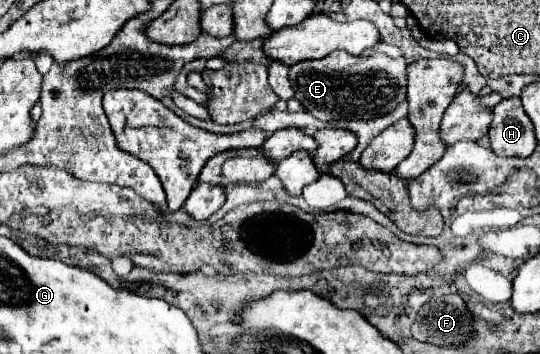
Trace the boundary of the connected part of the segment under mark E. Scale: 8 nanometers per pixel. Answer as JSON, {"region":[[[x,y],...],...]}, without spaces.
{"region":[[[378,42],[368,56],[352,56],[344,50],[330,52],[320,60],[304,60],[290,66],[294,98],[318,120],[370,120],[384,116],[406,100],[406,60],[396,46]]]}

